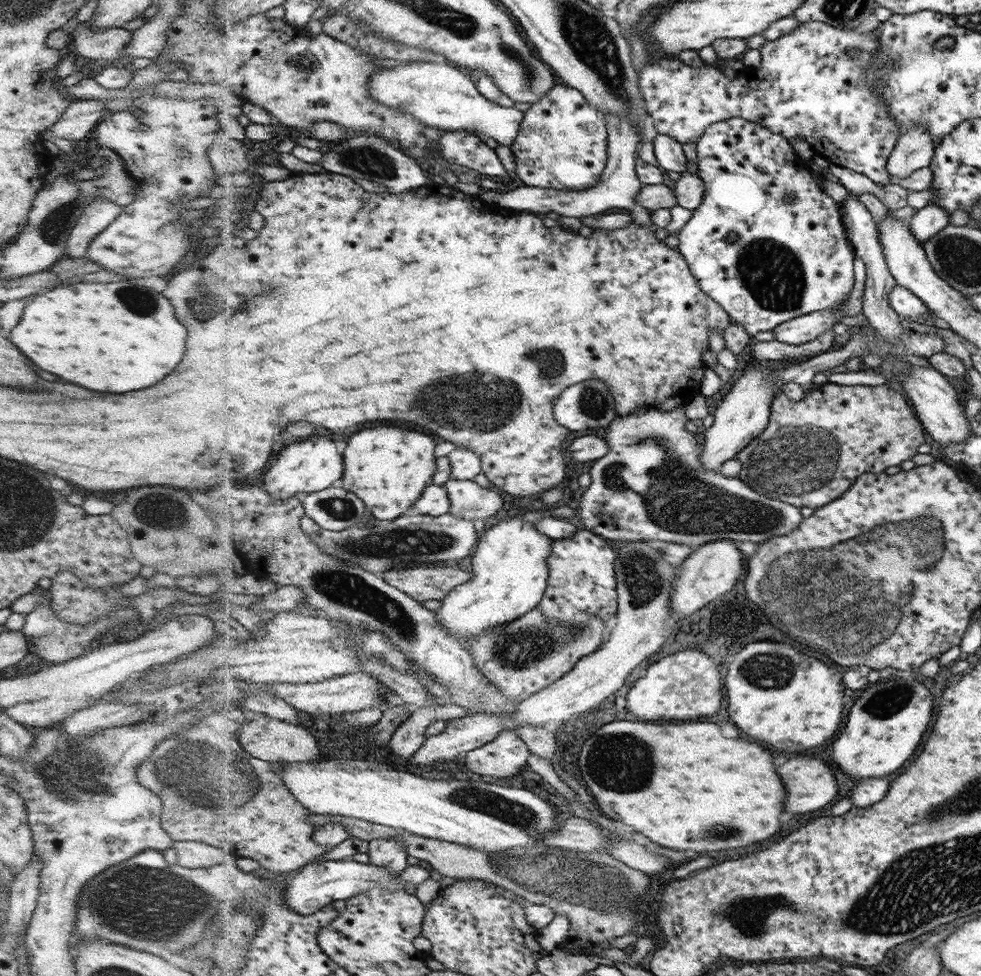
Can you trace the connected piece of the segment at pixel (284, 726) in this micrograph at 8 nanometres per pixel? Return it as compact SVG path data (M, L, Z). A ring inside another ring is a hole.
M256 716L251 717L248 723L244 725L240 731L240 741L243 748L256 758L270 761L275 764L290 762L314 762L322 758L322 750L318 744L318 738L306 730L301 728L294 722L284 721L283 719L271 719Z

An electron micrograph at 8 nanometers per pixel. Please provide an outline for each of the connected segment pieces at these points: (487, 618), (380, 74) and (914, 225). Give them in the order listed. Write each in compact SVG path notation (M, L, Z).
M520 515L509 517L493 527L485 529L478 539L476 552L470 560L473 568L470 582L457 586L446 597L442 608L438 611L444 628L448 628L456 638L459 638L467 646L472 637L494 630L496 626L508 624L512 620L518 620L524 614L533 611L544 599L545 591L548 588L549 566L547 558L553 552L553 543L554 539L536 531L535 524L524 521Z
M444 61L396 63L394 67L375 72L369 82L371 96L382 105L398 109L444 131L470 132L492 138L500 146L514 146L525 114L510 106L498 106L478 92L467 70Z
M930 204L916 211L916 214L907 221L910 234L923 246L932 240L940 230L949 224L949 214L938 205Z

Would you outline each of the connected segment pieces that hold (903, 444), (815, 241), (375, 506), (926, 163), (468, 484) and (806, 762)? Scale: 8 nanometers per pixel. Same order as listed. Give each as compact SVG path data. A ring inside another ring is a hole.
M814 384L810 393L800 401L788 399L784 393L781 397L777 394L771 412L765 430L735 456L742 464L737 476L755 491L798 508L808 506L817 509L833 502L845 494L860 475L867 472L880 474L890 466L900 466L916 456L916 448L924 444L924 430L920 422L904 396L898 394L897 389L892 390L892 386Z
M732 118L729 120L722 120L722 122L718 122L716 124L712 124L712 126L705 129L705 134L701 137L701 139L697 142L697 166L698 166L698 175L699 178L704 182L705 191L702 202L693 210L692 217L688 220L686 225L682 227L678 232L676 232L676 236L678 237L679 242L679 252L683 254L686 262L689 264L689 268L693 275L697 277L700 282L701 288L704 292L708 293L717 303L725 309L727 313L729 313L730 318L735 323L739 323L742 325L746 332L751 335L758 334L758 332L768 332L774 330L774 328L778 327L782 323L786 323L788 320L797 319L800 316L809 315L810 313L816 311L825 311L828 309L833 309L835 306L838 306L840 303L846 302L850 292L850 282L854 284L854 272L850 270L850 260L854 260L854 250L852 250L852 246L850 246L850 242L848 242L848 238L846 238L846 229L842 228L843 216L841 215L841 208L838 206L840 202L834 202L830 196L826 196L822 190L820 190L820 186L818 186L818 182L814 180L814 176L812 174L802 174L802 170L800 170L800 164L802 164L802 160L794 154L794 150L792 150L792 146L788 144L788 140L782 138L781 134L773 133L772 130L765 128L765 125L756 124L753 121L743 120L740 118ZM791 194L792 198L789 201L785 200L785 195Z
M380 426L368 428L352 436L344 451L346 461L344 488L355 492L365 500L367 508L380 520L390 522L407 514L424 491L433 484L439 469L436 458L438 438L400 428Z
M922 124L900 135L889 156L888 170L893 181L908 178L914 172L930 167L934 156L934 141Z
M449 480L445 484L452 501L451 513L468 520L488 520L502 510L500 491L483 487L474 480Z
M794 756L778 768L790 788L790 812L806 814L827 806L838 794L838 784L828 764L816 756Z

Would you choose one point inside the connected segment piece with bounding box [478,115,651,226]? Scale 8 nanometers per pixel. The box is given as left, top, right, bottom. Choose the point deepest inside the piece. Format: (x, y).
(619, 184)

